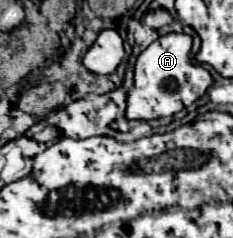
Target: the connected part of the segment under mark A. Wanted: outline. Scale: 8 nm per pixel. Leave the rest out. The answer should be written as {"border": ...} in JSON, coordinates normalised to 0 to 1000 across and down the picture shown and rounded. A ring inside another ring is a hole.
{"border":[[[708,143],[674,160],[631,210],[614,210],[579,269],[579,370],[545,403],[545,496],[554,504],[657,504],[742,487],[785,462],[906,361],[906,311],[820,261],[828,164],[803,143]],[[734,345],[751,370],[734,378]]]}

